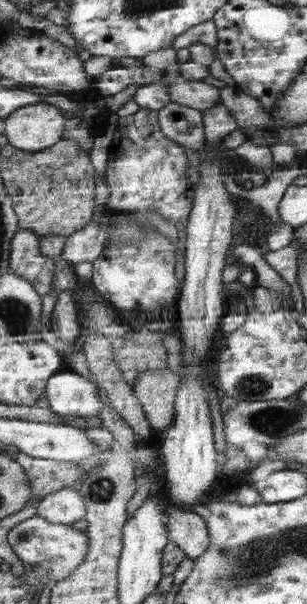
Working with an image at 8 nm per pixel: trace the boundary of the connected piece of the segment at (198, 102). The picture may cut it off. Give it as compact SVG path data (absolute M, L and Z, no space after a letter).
M176 62L166 69L166 76L163 78L169 87L172 102L204 111L224 104L220 97L220 89L206 84L206 82L198 82L196 80L188 80L182 76L182 63Z

